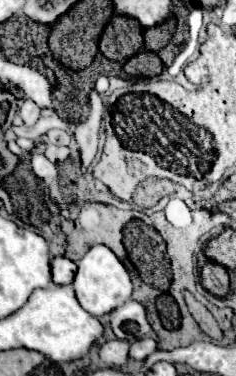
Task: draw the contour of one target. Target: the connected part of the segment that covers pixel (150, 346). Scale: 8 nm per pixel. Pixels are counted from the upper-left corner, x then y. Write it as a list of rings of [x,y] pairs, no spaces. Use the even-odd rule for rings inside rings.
[[[143,337],[143,339],[137,339],[133,343],[129,343],[129,357],[131,359],[147,359],[151,353],[157,351],[157,343],[153,337]]]

